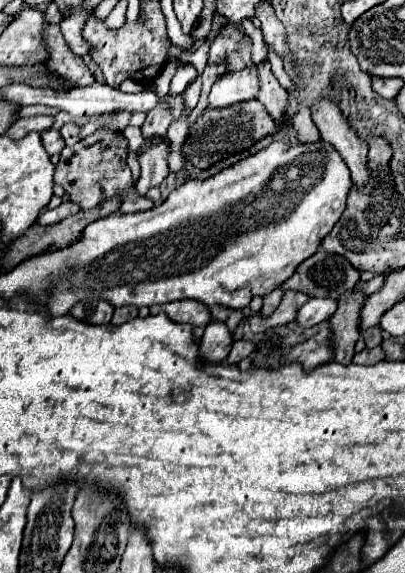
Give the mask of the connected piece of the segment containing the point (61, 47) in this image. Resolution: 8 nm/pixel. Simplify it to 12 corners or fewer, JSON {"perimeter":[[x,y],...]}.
{"perimeter":[[59,24],[43,28],[47,70],[77,86],[93,84],[89,68],[67,48]]}

